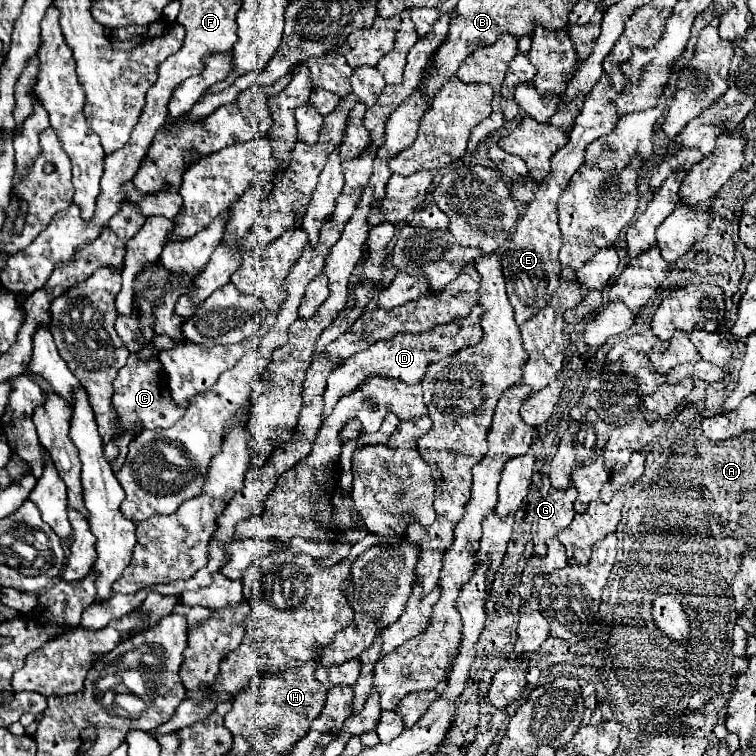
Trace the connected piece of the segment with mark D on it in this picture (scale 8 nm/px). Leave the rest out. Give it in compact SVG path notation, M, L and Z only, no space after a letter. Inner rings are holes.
M476 305L464 321L448 323L448 325L436 325L434 329L424 331L424 333L400 333L400 335L394 335L388 341L376 341L366 351L360 351L360 353L352 355L350 359L346 359L328 377L328 385L326 385L326 391L324 391L324 419L330 415L330 411L340 401L340 397L356 391L370 377L398 379L398 381L404 381L406 385L420 383L424 373L426 373L426 367L430 363L440 361L448 355L456 353L462 347L476 345L478 339L482 339L482 327L478 325L482 313L484 313L482 305Z

